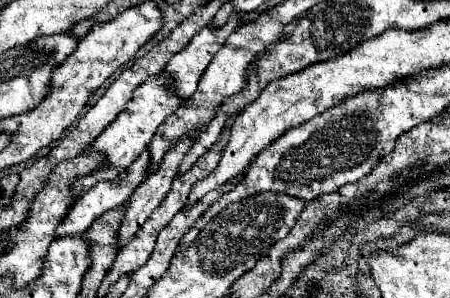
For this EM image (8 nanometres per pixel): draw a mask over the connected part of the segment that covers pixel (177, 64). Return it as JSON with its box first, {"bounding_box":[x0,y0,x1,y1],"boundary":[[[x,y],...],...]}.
{"bounding_box":[166,15,242,97],"boundary":[[[232,15],[232,19],[228,19],[228,23],[224,27],[212,29],[210,25],[200,29],[192,41],[188,43],[188,47],[184,47],[184,51],[176,53],[168,65],[166,65],[166,73],[174,79],[176,91],[178,95],[186,95],[190,97],[196,87],[198,81],[202,77],[202,73],[206,71],[208,63],[212,61],[212,57],[220,51],[220,47],[226,43],[226,39],[230,37],[230,33],[242,23],[240,15]]]}

